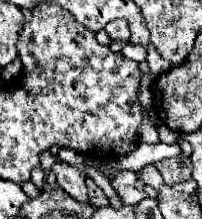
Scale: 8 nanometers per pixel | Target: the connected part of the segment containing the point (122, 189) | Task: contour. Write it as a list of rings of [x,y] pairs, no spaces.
[[[119,172],[113,180],[111,180],[111,186],[115,188],[117,196],[123,200],[123,202],[129,202],[129,198],[133,196],[135,198],[135,180],[137,180],[137,174],[135,172]]]

